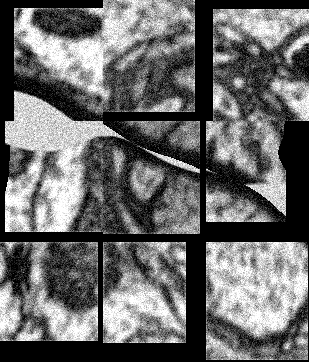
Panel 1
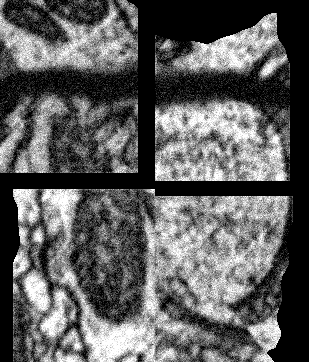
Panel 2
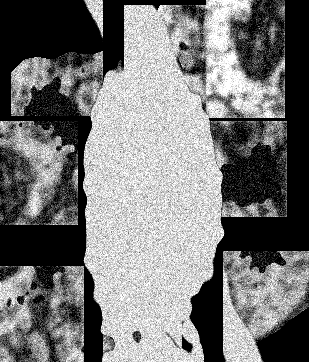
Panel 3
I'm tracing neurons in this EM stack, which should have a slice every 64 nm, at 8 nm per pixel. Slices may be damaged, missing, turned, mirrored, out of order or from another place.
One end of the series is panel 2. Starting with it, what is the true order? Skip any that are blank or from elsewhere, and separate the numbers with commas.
2, 1, 3

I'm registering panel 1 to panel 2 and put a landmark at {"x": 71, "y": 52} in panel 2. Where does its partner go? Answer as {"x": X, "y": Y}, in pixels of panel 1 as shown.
{"x": 101, "y": 35}

